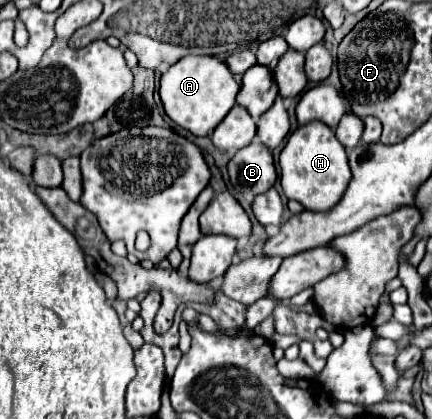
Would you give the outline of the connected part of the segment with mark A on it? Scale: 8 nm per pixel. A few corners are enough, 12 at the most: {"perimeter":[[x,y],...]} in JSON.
{"perimeter":[[187,55],[161,75],[165,113],[197,137],[235,105],[219,57]]}

